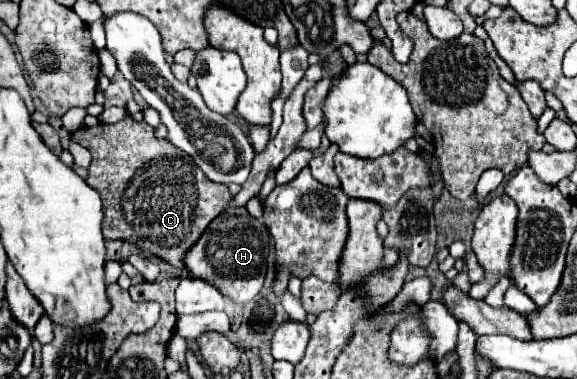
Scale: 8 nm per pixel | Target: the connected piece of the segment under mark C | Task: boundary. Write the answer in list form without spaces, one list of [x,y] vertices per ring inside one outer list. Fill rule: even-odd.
[[[122,120],[116,124],[98,124],[94,128],[82,126],[74,132],[74,140],[80,142],[92,154],[92,164],[88,168],[86,182],[96,188],[104,202],[104,224],[102,232],[106,240],[126,240],[136,244],[140,250],[146,250],[172,266],[184,270],[182,258],[186,250],[198,242],[206,226],[232,202],[232,194],[224,184],[214,184],[204,178],[202,170],[194,164],[194,160],[182,150],[174,148],[168,140],[160,140],[154,136],[154,128],[146,122]]]

